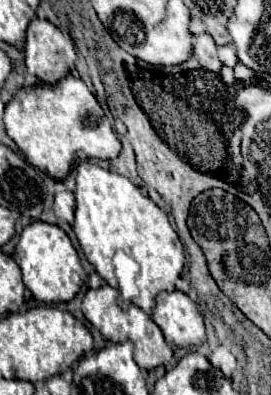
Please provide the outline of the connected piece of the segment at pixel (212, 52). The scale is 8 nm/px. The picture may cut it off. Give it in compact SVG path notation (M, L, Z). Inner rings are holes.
M198 35L194 37L194 55L198 57L200 65L208 71L218 73L222 69L222 63L216 55L216 43L210 35Z

